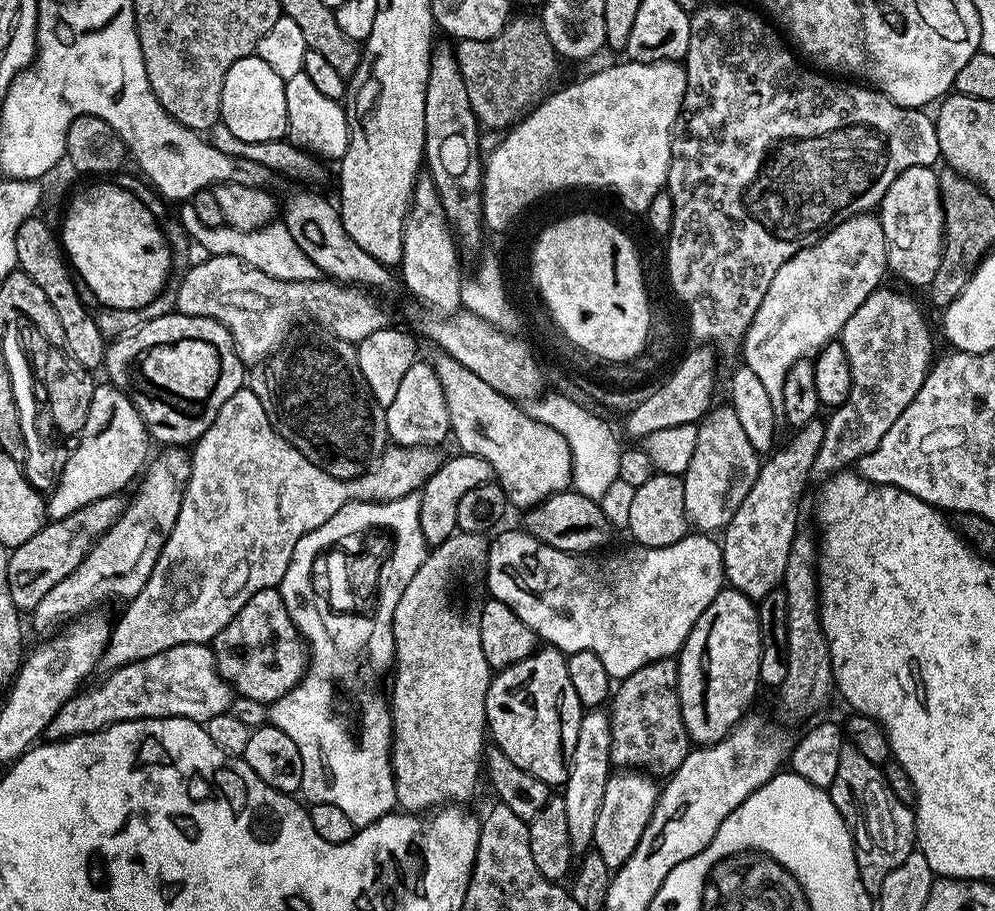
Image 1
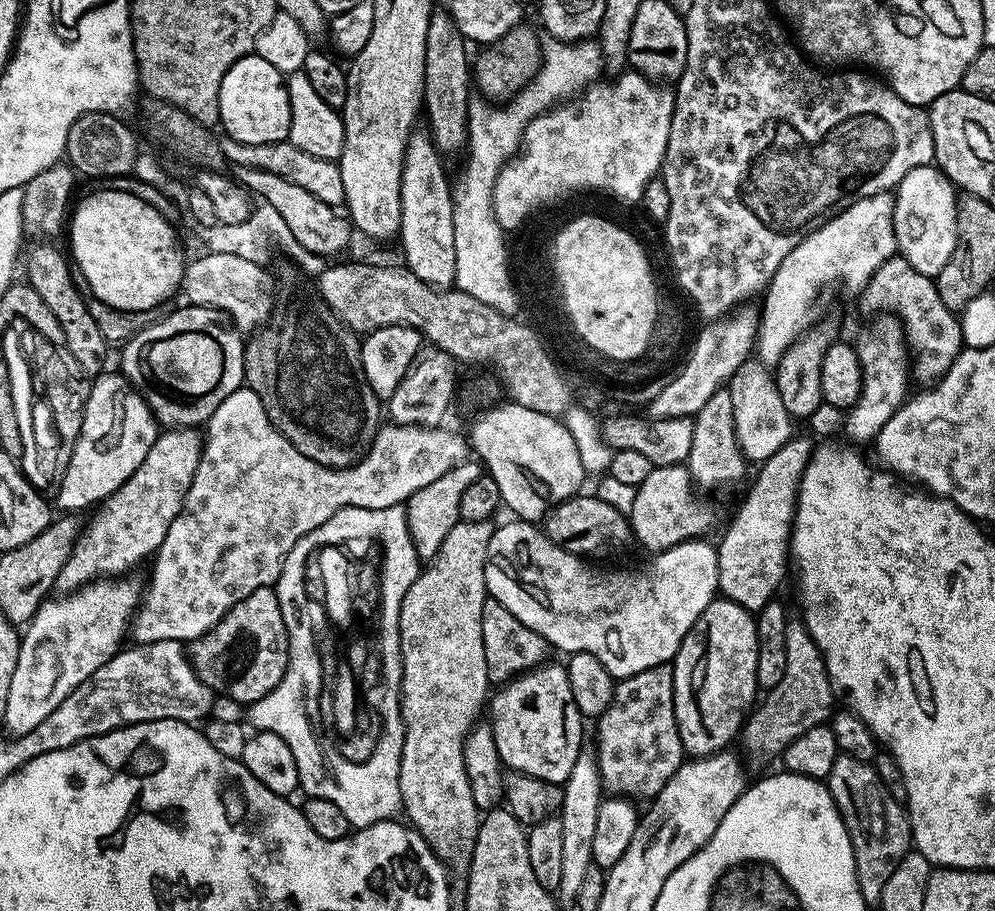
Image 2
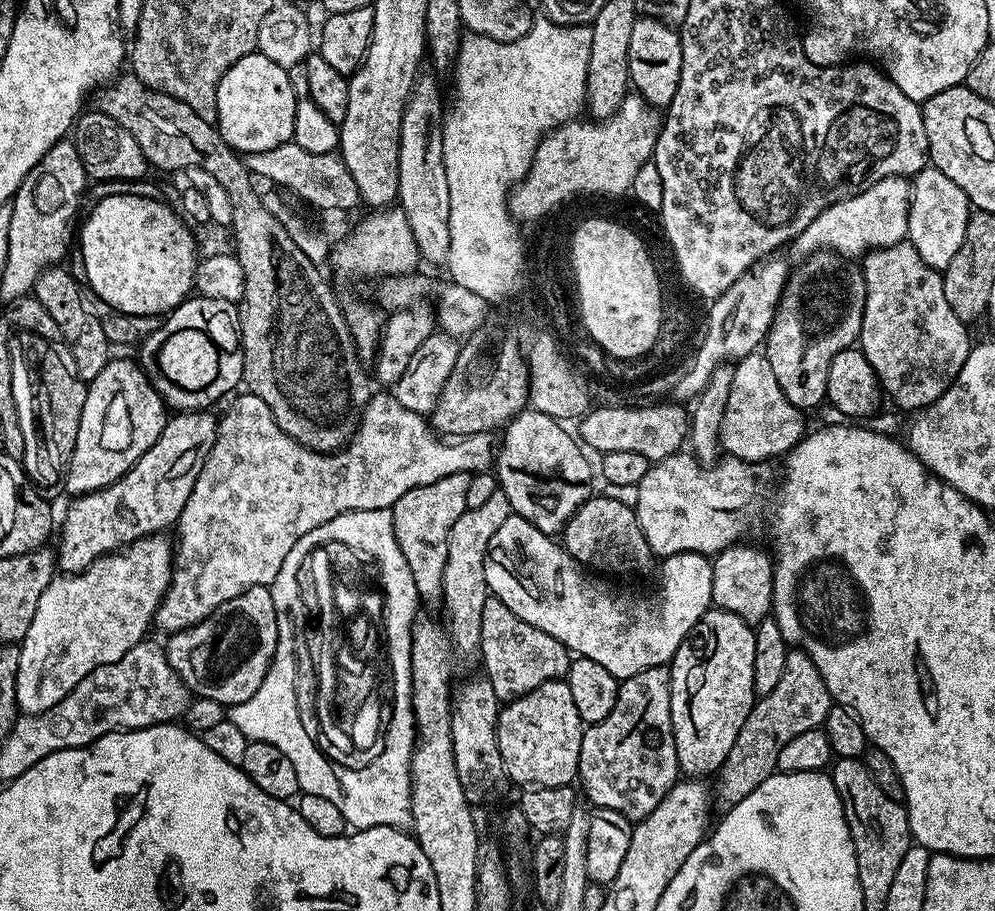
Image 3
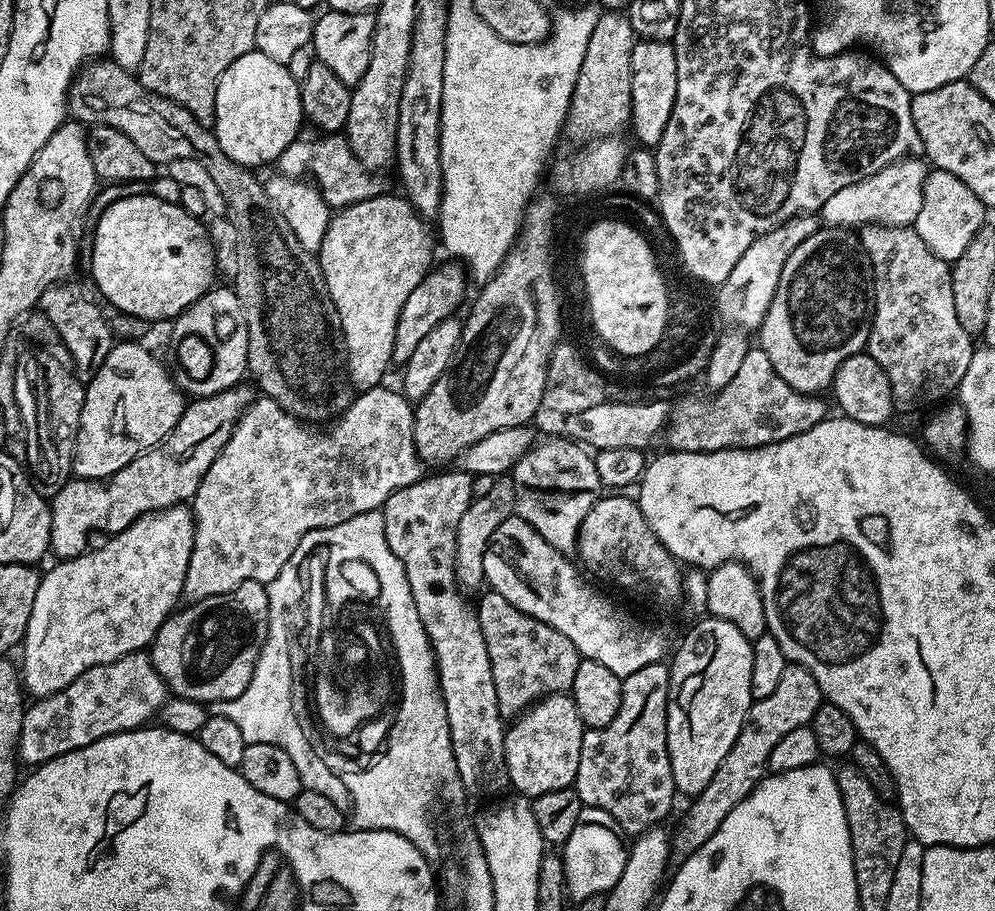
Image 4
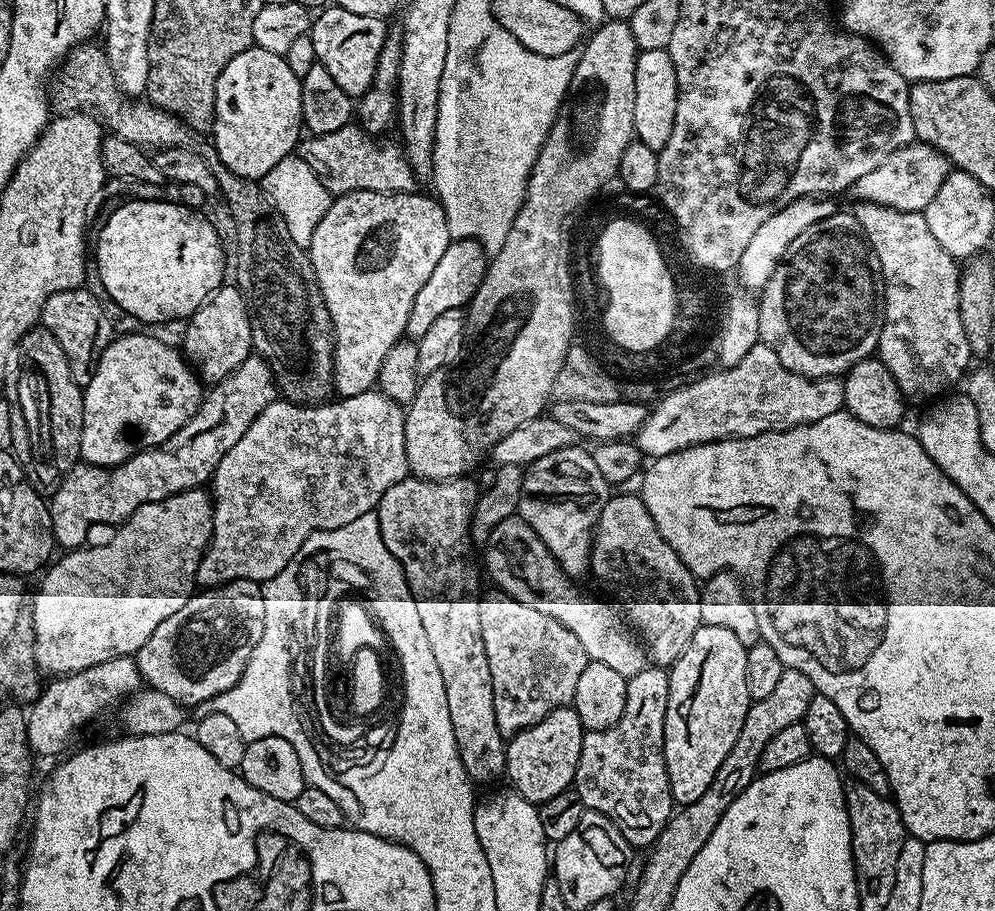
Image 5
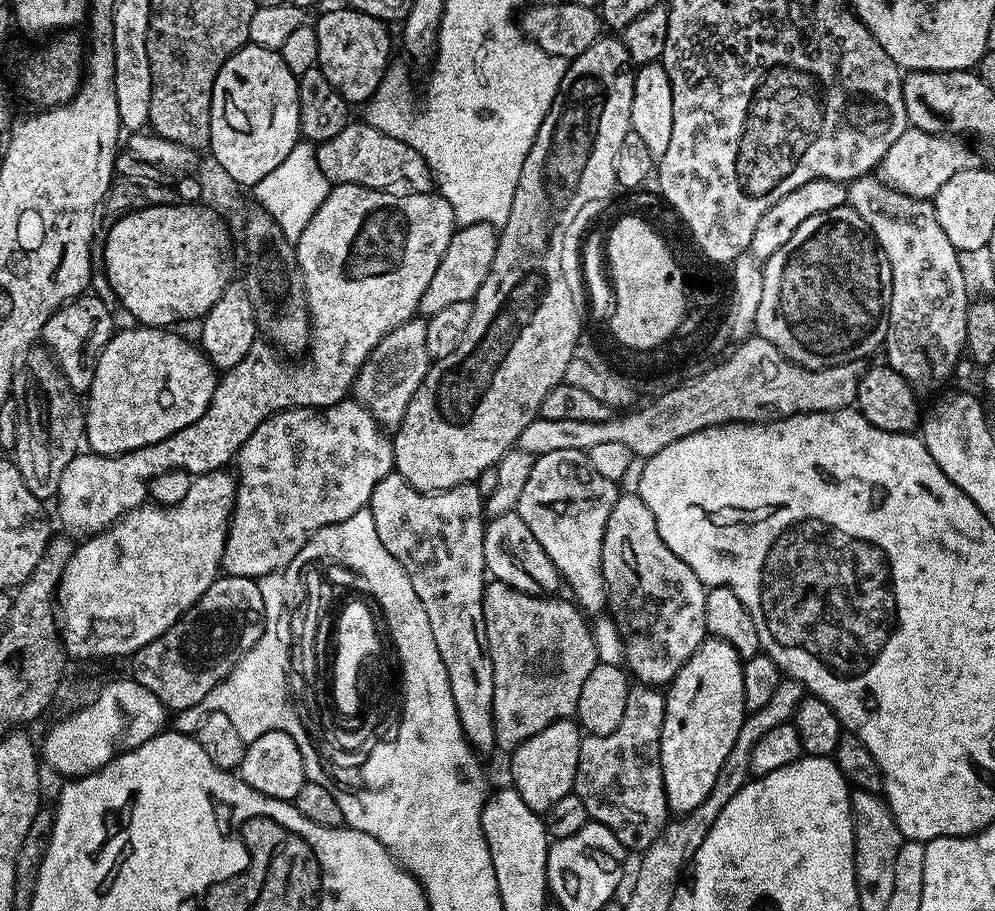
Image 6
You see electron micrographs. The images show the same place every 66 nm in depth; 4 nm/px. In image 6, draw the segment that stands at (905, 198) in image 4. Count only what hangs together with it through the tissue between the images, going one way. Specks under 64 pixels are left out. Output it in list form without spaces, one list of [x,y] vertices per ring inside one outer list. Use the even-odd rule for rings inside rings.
[[[909,126],[902,138],[898,138],[898,142],[886,150],[884,159],[878,165],[879,175],[885,184],[902,194],[919,200],[934,198],[954,174],[977,167],[975,154],[964,143],[963,139],[951,134],[933,134]]]

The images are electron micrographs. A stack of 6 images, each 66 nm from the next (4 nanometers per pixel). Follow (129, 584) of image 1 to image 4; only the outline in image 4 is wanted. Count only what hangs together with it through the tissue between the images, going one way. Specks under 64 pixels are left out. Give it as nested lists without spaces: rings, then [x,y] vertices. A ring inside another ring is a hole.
[[[241,382],[213,396],[193,399],[166,439],[135,456],[125,468],[107,480],[72,478],[67,484],[57,487],[56,497],[50,500],[51,555],[56,555],[57,561],[81,556],[89,547],[88,535],[91,532],[115,534],[126,530],[126,526],[130,526],[143,513],[161,512],[164,508],[175,508],[191,501],[206,470],[210,470],[230,434],[234,434],[234,426],[239,422],[240,415],[254,399],[253,389],[248,389],[246,385]]]

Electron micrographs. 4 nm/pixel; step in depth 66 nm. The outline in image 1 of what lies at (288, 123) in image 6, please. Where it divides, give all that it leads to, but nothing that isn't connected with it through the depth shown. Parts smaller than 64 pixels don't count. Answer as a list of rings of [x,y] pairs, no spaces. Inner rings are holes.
[[[258,55],[247,56],[226,74],[226,82],[222,86],[221,121],[230,128],[235,137],[244,142],[274,142],[283,140],[288,134],[286,118],[286,90],[284,80],[262,62]]]

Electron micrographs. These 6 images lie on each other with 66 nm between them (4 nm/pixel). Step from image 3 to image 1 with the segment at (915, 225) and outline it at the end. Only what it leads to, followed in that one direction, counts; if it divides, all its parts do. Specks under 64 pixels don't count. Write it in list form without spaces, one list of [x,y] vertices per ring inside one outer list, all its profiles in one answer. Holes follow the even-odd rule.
[[[910,166],[890,182],[878,205],[882,234],[888,243],[888,267],[914,287],[931,285],[944,249],[944,211],[935,167]]]

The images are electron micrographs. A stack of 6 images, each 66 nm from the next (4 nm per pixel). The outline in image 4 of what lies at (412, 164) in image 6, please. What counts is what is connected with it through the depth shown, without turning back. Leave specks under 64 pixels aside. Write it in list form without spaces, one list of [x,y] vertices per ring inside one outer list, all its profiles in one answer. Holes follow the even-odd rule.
[[[324,134],[319,138],[321,140],[297,138],[290,146],[286,146],[276,163],[279,175],[310,178],[333,210],[349,208],[351,204],[385,195],[383,175],[368,171],[362,166],[362,162],[358,162],[354,150],[350,150],[347,135]]]

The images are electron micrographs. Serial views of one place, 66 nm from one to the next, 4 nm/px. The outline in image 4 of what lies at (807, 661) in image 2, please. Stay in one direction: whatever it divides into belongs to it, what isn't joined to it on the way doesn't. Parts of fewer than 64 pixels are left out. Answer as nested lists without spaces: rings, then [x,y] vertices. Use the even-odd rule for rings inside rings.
[[[788,663],[782,670],[782,682],[778,682],[774,694],[761,700],[753,700],[746,718],[742,722],[742,730],[738,730],[738,738],[734,738],[734,746],[730,746],[730,754],[722,758],[722,766],[710,778],[710,786],[702,790],[691,801],[692,804],[680,820],[674,832],[674,852],[683,858],[694,854],[703,844],[726,822],[726,814],[742,802],[756,789],[756,785],[764,779],[768,772],[768,759],[774,746],[789,730],[807,728],[812,723],[818,706],[822,703],[820,687],[814,682],[814,674],[801,664]]]

